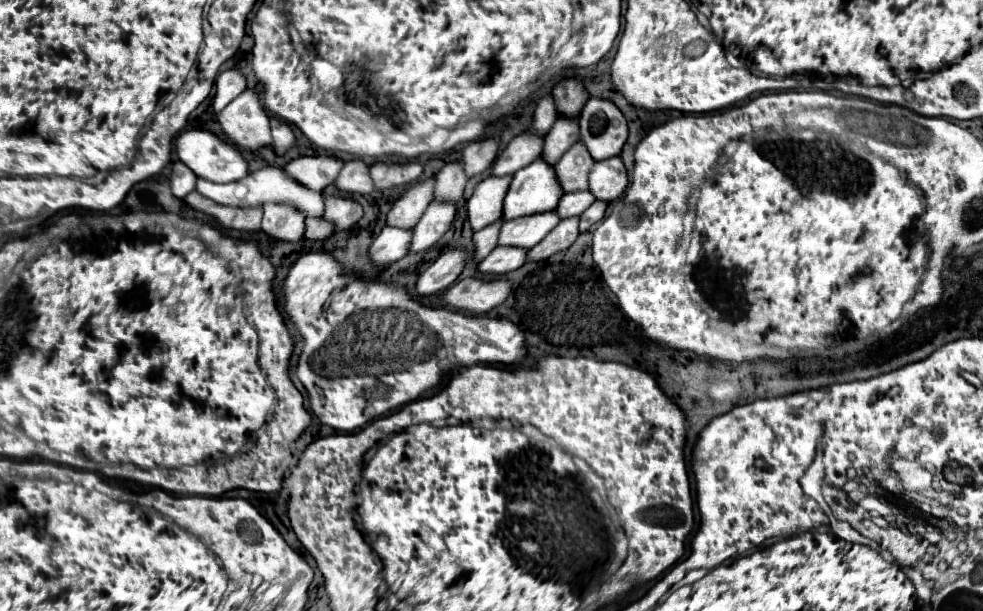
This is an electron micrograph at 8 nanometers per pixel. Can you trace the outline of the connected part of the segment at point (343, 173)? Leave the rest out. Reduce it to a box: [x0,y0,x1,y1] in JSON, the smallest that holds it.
[336,160,374,196]

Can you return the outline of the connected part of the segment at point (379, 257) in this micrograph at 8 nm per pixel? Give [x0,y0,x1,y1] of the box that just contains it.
[368,226,412,268]

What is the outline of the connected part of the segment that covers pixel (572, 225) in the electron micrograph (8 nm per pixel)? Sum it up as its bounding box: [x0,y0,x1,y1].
[528,220,578,262]

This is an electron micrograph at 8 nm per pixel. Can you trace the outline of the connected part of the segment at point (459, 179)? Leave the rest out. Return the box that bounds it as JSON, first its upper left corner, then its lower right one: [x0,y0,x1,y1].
[434,162,468,204]

